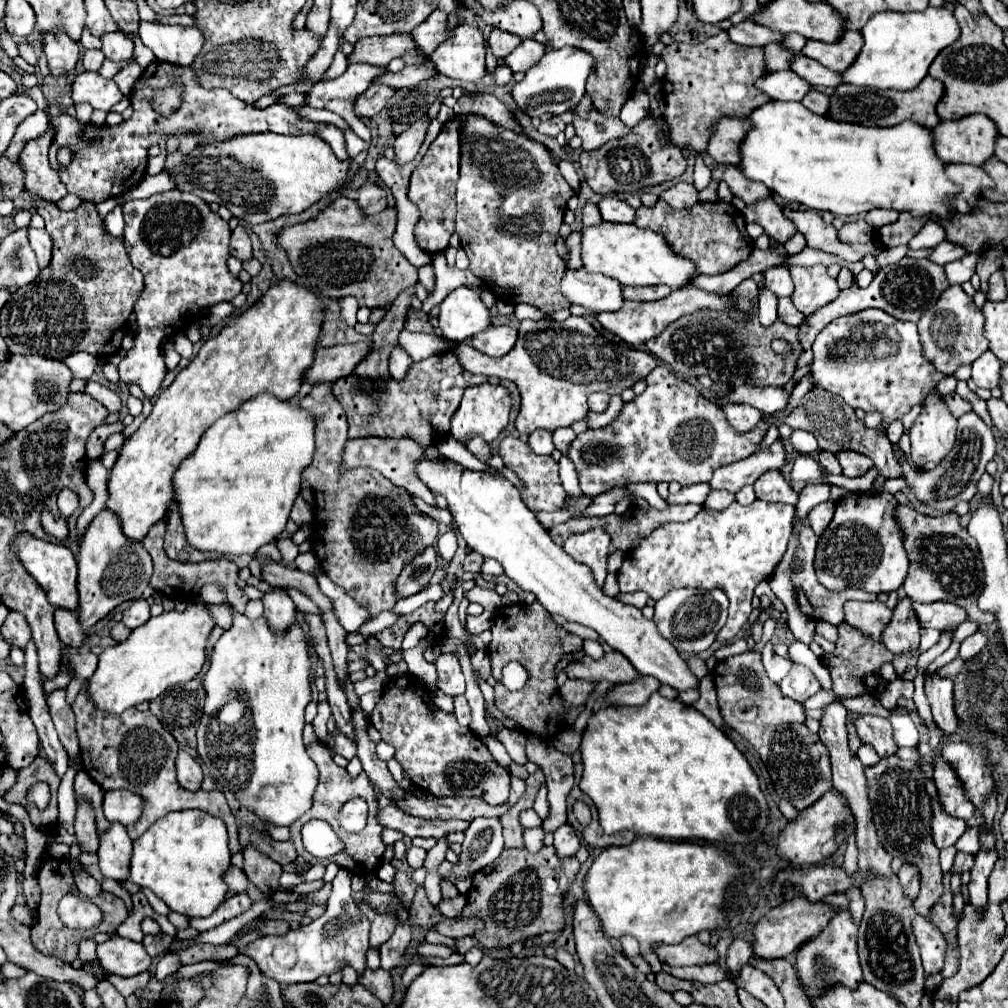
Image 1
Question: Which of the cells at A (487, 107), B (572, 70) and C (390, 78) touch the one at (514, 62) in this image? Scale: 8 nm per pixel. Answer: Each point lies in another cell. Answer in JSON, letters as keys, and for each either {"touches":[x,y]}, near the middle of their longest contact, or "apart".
{"A":"apart","B":{"touches":[536,62]},"C":"apart"}

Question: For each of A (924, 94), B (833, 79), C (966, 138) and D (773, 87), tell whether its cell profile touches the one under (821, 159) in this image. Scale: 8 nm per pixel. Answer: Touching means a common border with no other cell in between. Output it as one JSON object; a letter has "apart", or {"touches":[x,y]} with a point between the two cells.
{"A":{"touches":[878,126]},"B":"apart","C":{"touches":[934,150]},"D":{"touches":[786,101]}}

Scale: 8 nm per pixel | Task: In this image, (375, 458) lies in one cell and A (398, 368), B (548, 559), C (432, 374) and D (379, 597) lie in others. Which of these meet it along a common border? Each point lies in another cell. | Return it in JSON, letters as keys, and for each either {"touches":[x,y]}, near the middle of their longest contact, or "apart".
{"A":"apart","B":{"touches":[420,478]},"C":{"touches":[390,437]},"D":{"touches":[366,467]}}

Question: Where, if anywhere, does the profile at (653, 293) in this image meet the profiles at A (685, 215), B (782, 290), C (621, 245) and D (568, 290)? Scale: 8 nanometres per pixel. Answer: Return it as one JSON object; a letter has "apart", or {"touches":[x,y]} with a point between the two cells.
{"A":"apart","B":"apart","C":{"touches":[649,285]},"D":{"touches":[621,293]}}

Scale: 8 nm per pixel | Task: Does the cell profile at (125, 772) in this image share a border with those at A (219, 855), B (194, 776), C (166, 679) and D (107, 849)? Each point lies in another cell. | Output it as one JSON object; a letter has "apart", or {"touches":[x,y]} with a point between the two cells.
{"A":{"touches":[199,810]},"B":{"touches":[177,779]},"C":{"touches":[103,711]},"D":{"touches":[127,833]}}

